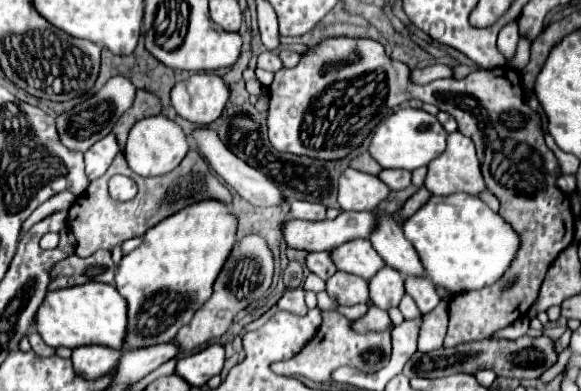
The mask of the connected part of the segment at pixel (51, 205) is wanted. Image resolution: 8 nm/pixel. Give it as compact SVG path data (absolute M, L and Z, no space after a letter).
M68 190L62 191L52 196L46 202L38 206L34 212L23 222L21 228L21 235L28 232L28 230L38 221L46 218L57 211L68 211L72 204L76 201L76 197Z

